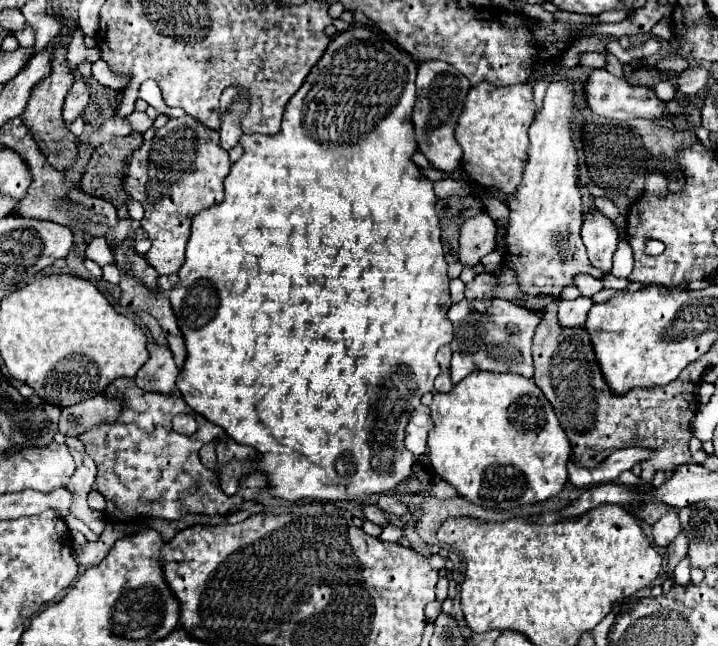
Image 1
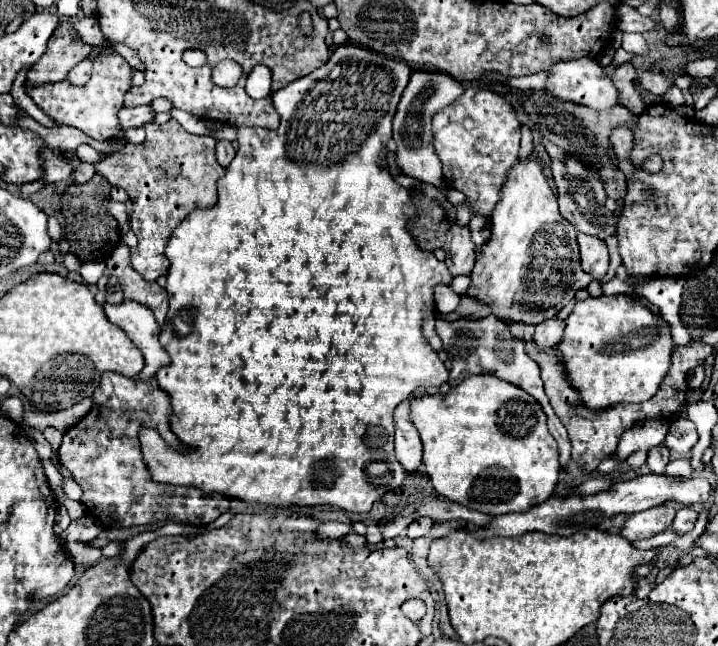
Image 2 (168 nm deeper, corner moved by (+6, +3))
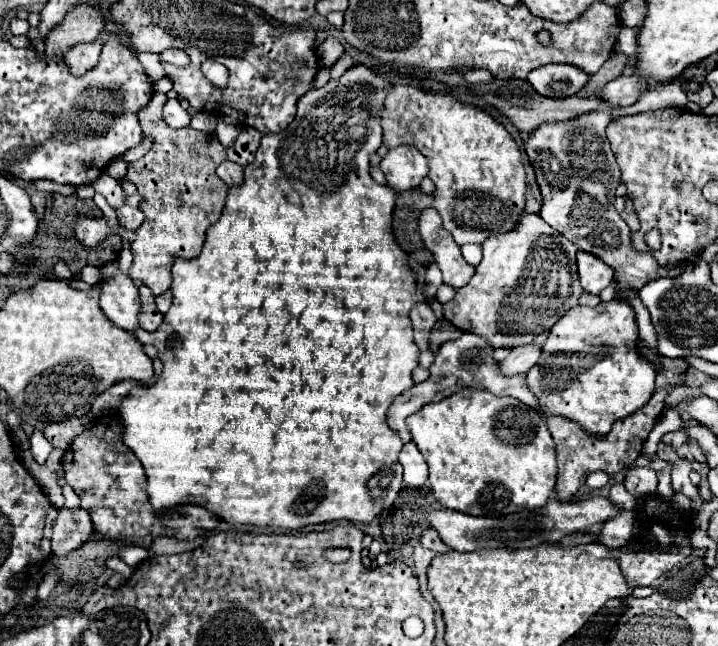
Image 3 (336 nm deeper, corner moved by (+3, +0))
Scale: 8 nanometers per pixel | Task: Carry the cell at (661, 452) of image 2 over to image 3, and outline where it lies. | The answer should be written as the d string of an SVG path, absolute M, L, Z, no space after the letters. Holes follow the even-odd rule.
M678 430L678 432L668 432L668 434L664 434L662 442L664 442L664 444L670 444L672 448L678 448L678 446L682 446L682 444L686 442L686 434L684 434L684 430Z

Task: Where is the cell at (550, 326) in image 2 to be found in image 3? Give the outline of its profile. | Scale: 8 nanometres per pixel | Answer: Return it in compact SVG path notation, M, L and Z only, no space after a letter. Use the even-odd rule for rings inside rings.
M526 344L518 346L510 352L508 358L500 362L504 374L516 374L516 372L528 372L542 356L542 348L536 344Z

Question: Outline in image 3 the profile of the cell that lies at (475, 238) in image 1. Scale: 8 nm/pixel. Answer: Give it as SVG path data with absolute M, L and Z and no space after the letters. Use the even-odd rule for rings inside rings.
M434 208L422 210L418 228L424 246L434 254L436 264L442 270L444 282L452 284L454 288L462 288L464 284L468 284L468 280L474 276L474 266L464 260L460 246L454 244L452 234L444 228L440 214Z

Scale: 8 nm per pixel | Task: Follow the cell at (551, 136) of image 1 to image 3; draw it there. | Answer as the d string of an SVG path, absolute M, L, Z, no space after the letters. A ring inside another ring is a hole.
M522 212L514 230L492 234L482 242L482 260L476 266L474 278L456 292L454 300L444 304L444 316L464 332L484 336L494 348L528 344L540 332L550 330L584 294L578 280L576 252L578 248L564 234L546 224L540 214Z

